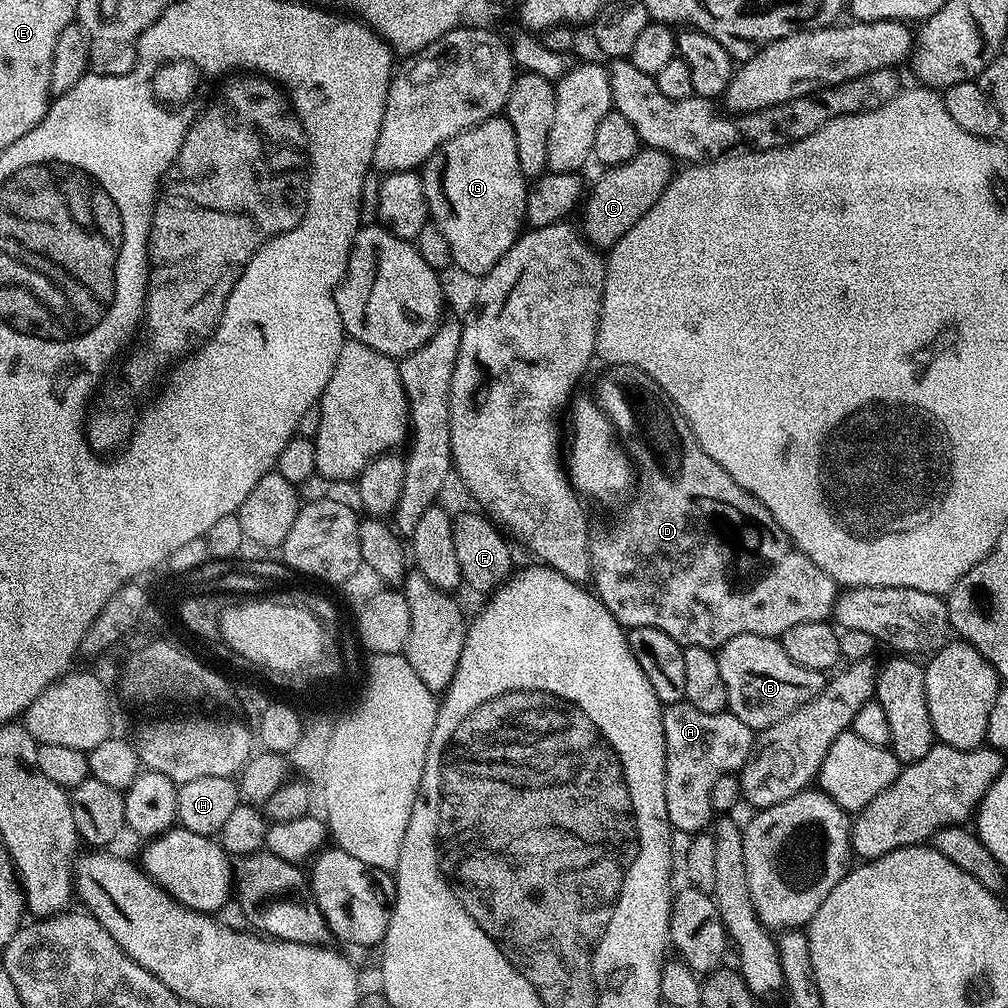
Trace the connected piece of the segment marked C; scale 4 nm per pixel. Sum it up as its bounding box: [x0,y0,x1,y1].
[586,147,674,249]

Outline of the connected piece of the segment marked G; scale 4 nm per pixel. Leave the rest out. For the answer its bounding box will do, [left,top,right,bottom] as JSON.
[422,115,530,277]

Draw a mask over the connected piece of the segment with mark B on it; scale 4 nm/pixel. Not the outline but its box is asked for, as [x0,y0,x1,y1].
[718,634,825,730]

